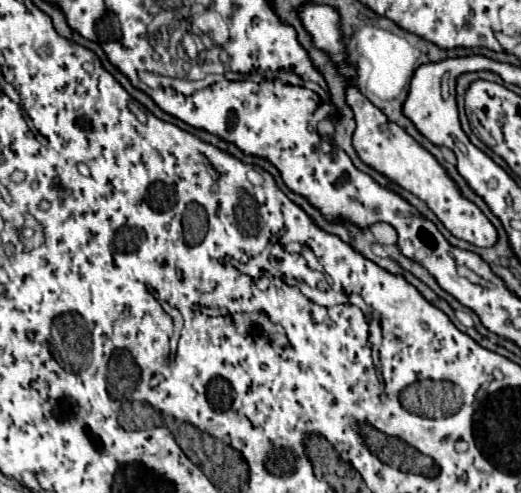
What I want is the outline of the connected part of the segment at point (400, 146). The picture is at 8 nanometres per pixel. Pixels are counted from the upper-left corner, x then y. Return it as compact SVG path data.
M348 87L346 97L348 97L348 105L354 109L354 117L358 123L352 143L366 165L374 167L378 173L390 177L400 187L404 187L406 191L426 202L438 219L444 223L444 227L458 239L464 239L478 247L492 247L498 241L496 227L478 209L478 205L474 205L460 193L454 179L446 173L446 169L436 161L436 157L430 151L426 151L416 139L412 139L400 125L392 123L356 87Z

